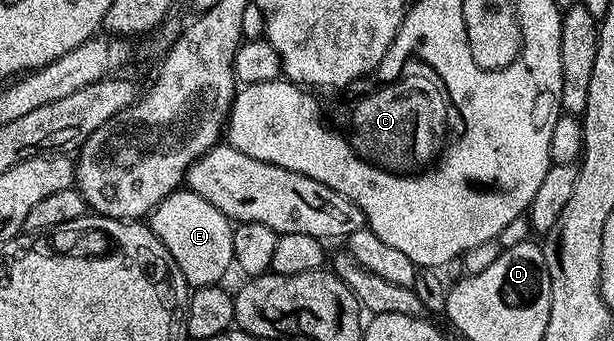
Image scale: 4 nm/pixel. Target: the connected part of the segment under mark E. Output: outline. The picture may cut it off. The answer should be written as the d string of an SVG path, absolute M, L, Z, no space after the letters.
M189 189L174 191L165 201L161 201L149 216L151 231L165 249L177 261L177 269L192 288L213 287L224 282L227 270L232 270L233 257L233 223L205 197Z

